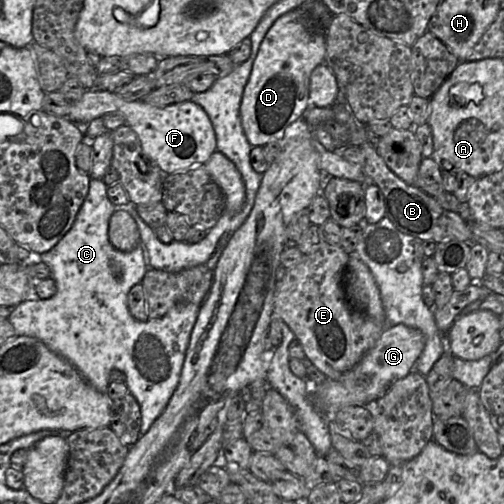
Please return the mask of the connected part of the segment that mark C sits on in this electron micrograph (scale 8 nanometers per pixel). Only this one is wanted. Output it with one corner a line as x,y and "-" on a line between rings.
91,178
88,194
72,227
51,250
34,255
34,263
44,262
50,267
51,278
57,285
55,295
49,299
27,298
13,307
8,319
17,336
31,336
41,340
51,351
71,362
99,392
106,392
112,370
123,372
126,376
125,384
140,406
140,436
143,436
163,413
177,388
200,306
179,303
158,319
138,321
132,317
128,310
128,293
134,285
142,282
149,269
148,253
141,242
131,252
119,251
110,243
109,220
116,206
109,201
107,189
108,186
102,180

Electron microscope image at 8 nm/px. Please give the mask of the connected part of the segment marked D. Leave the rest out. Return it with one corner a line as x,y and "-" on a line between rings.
302,5
291,10
275,20
260,44
241,99
241,125
252,147
264,146
270,142
281,141
284,137
285,129
304,115
310,107
310,75
318,65
324,63
325,55
325,30
323,30
320,24
314,24
308,12
307,5

